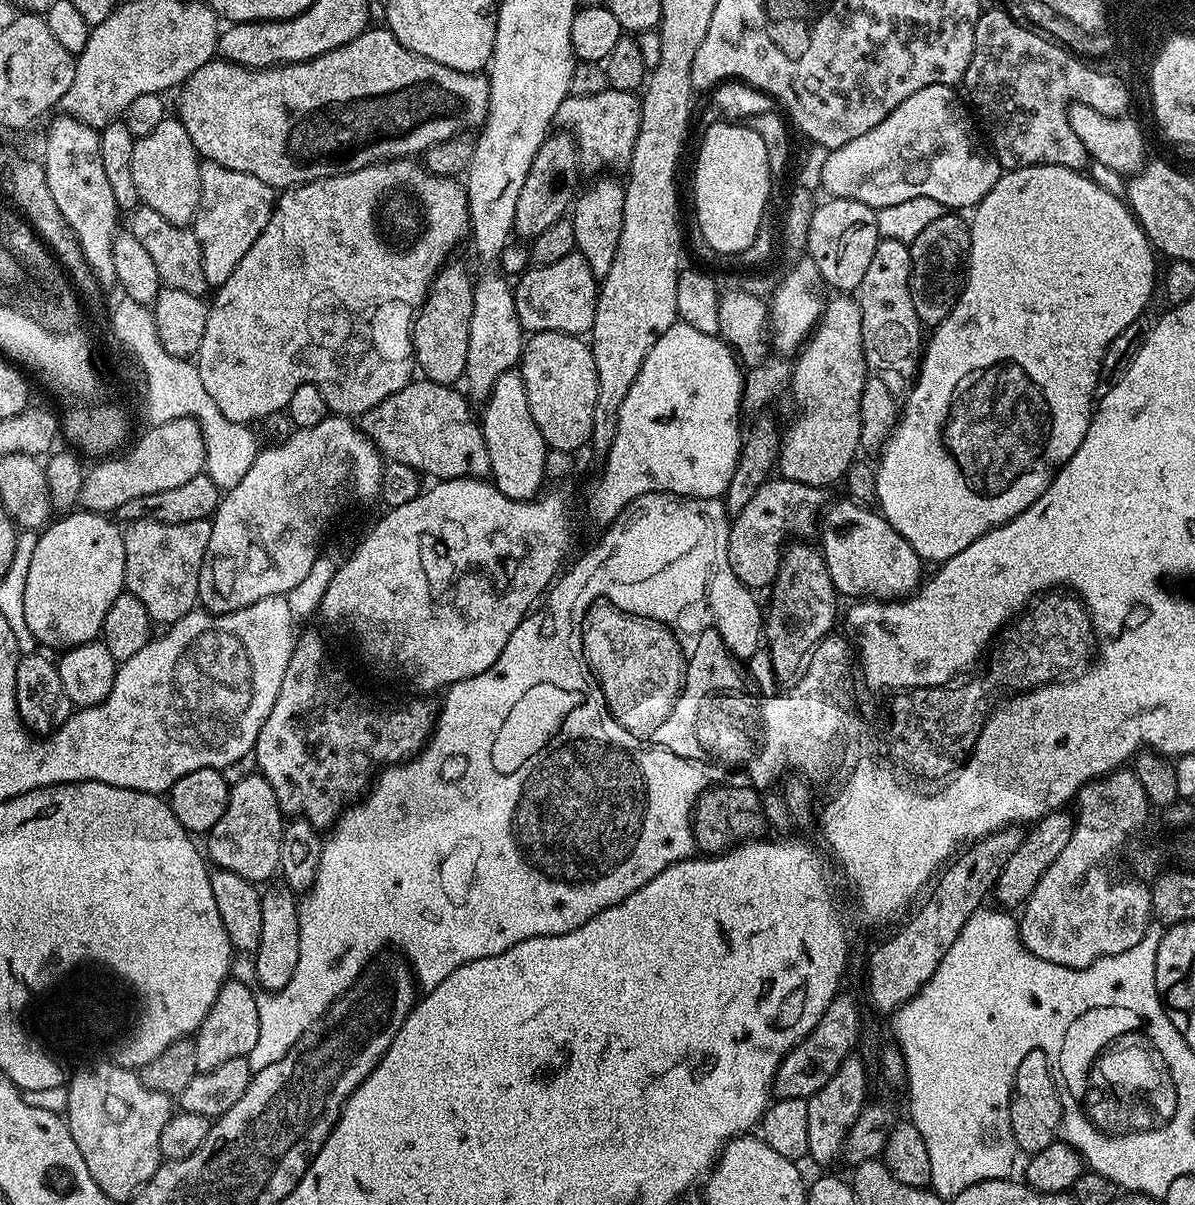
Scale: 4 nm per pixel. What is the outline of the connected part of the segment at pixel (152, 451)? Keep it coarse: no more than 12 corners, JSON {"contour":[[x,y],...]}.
{"contour":[[187,415],[87,469],[81,509],[112,514],[205,471]]}

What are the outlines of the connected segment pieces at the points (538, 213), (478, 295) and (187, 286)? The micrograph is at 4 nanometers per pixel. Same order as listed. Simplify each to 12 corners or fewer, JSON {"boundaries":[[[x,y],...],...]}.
{"boundaries":[[[549,135],[518,194],[513,233],[531,240],[567,213],[579,152]],[[503,275],[474,284],[466,385],[487,397],[526,333]],[[143,206],[130,230],[163,287],[209,291],[191,227]]]}

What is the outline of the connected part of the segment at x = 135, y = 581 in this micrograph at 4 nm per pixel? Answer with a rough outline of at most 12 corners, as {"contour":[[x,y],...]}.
{"contour":[[211,519],[134,520],[124,586],[157,625],[197,607]]}

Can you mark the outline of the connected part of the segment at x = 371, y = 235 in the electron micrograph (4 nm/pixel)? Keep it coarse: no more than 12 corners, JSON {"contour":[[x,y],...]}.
{"contour":[[412,158],[281,191],[194,357],[230,422],[363,416],[469,232]]}

